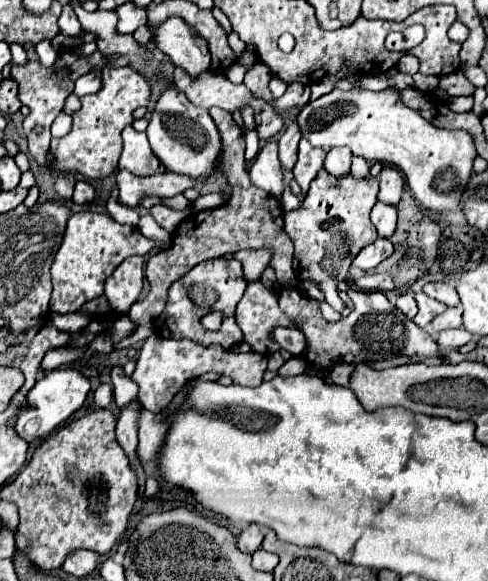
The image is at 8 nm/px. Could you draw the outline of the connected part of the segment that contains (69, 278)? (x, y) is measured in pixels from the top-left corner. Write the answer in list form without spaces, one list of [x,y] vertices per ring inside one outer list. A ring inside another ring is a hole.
[[[91,211],[73,213],[67,221],[67,231],[65,231],[63,243],[53,259],[53,267],[57,267],[59,273],[55,275],[55,281],[53,281],[53,295],[49,301],[51,311],[59,313],[59,315],[79,311],[87,301],[103,295],[107,277],[127,257],[147,255],[153,249],[163,251],[163,249],[169,249],[171,243],[173,243],[173,233],[171,233],[169,243],[157,243],[153,239],[143,237],[137,227],[131,227],[131,225],[121,227],[121,223],[117,223],[109,215],[91,213]],[[121,231],[123,231],[123,237],[121,237]]]

